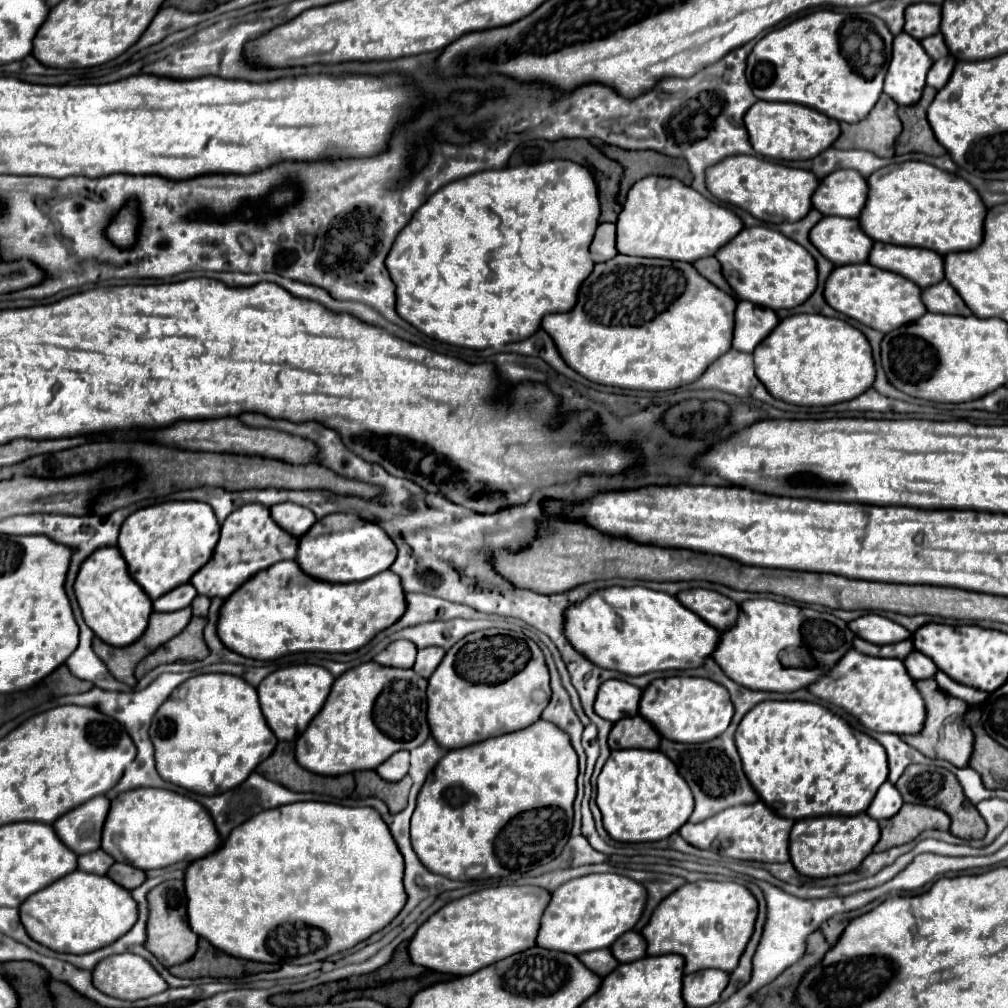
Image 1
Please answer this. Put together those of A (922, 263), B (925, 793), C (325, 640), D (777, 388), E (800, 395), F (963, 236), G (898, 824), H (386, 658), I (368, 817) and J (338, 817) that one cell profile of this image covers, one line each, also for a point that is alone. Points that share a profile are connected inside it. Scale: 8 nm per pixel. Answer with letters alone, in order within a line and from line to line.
A
B
C
D E
F
G
H
I J

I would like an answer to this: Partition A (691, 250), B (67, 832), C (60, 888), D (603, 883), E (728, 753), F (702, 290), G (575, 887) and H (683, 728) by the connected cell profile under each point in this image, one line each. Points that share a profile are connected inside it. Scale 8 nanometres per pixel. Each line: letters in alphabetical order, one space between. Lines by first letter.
A
B
C
D G
E
F
H

